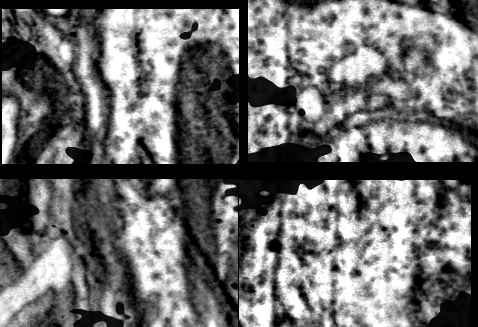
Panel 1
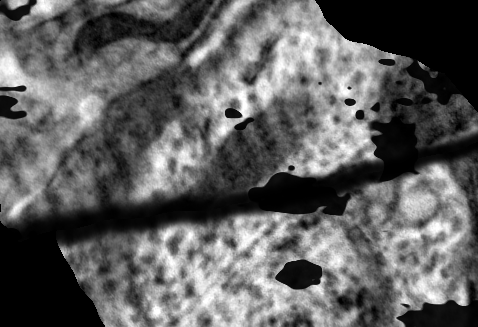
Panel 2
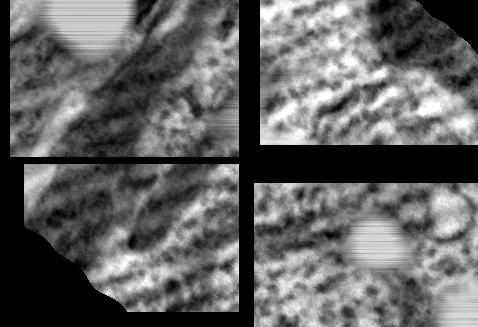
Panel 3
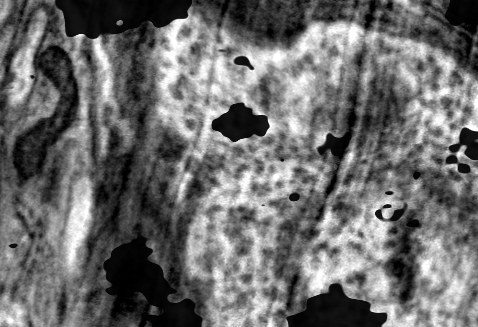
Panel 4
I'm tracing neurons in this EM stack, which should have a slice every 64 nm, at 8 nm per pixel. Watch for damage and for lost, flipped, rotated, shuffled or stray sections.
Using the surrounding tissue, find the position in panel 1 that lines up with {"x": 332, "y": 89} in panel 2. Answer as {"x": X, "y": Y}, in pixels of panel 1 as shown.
{"x": 213, "y": 32}

